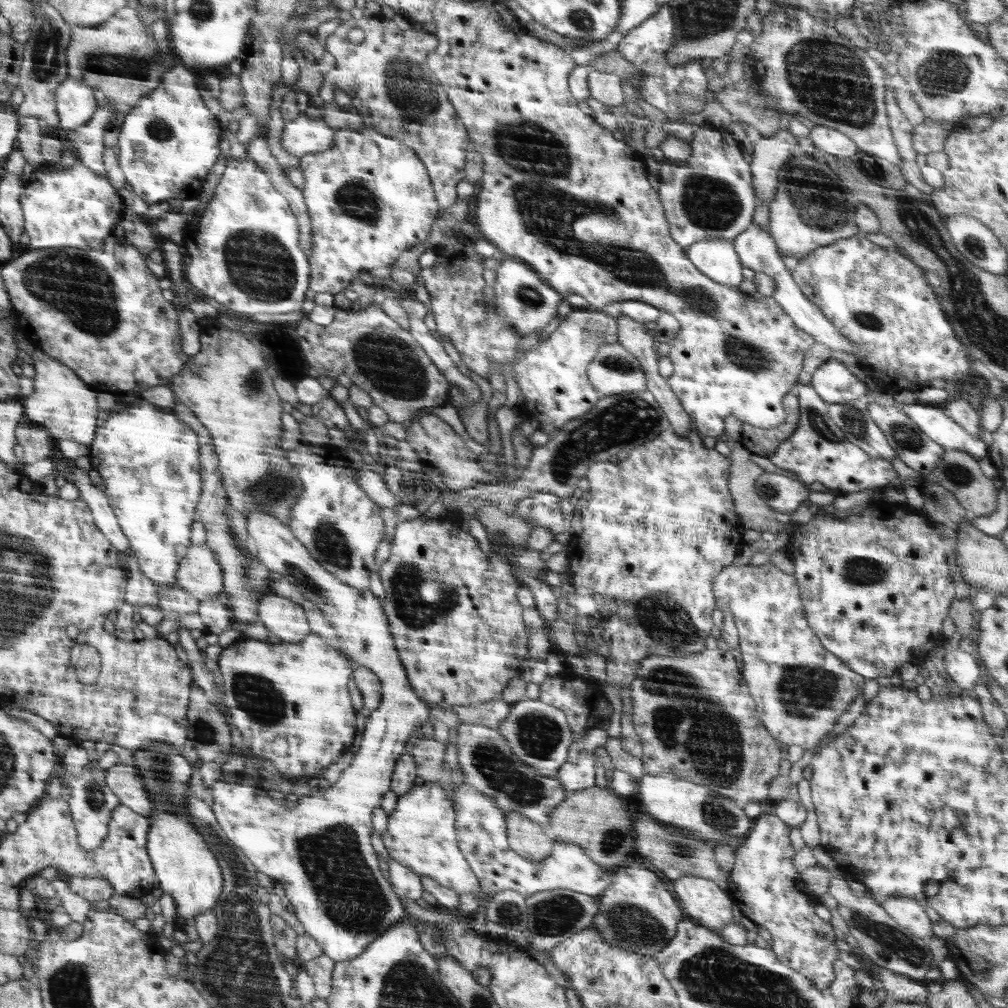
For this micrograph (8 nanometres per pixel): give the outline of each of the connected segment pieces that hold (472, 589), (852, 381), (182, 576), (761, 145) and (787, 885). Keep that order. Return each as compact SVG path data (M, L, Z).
M447 512L444 517L434 520L425 519L423 516L412 521L399 520L395 528L392 546L390 546L390 556L382 564L382 570L379 571L382 586L386 592L386 616L389 619L389 629L393 634L400 659L408 671L409 681L413 682L418 698L447 709L459 706L476 706L490 702L490 700L500 700L508 681L520 676L524 670L528 670L526 664L527 658L530 656L527 645L530 628L523 619L524 608L519 605L516 598L519 587L522 585L515 576L516 566L513 559L495 548L488 556L483 553L478 542L474 539L474 534L470 534L470 530L466 530L466 526L462 526L462 517L465 515L460 512Z
M831 358L813 373L809 383L828 404L842 404L866 396L867 386L844 363Z
M192 544L178 565L175 584L199 601L217 597L225 585L223 568L215 552L206 544Z
M780 129L772 136L754 143L749 165L751 185L758 202L769 205L775 198L779 170L792 159L792 148L796 145L795 136L786 129Z
M762 814L754 820L752 829L744 838L746 844L736 848L735 865L731 874L728 874L728 890L726 893L733 903L737 903L741 908L743 916L749 918L754 924L764 926L772 935L771 948L778 960L786 963L797 973L803 974L810 979L818 990L828 988L835 981L833 962L838 960L838 950L836 948L836 935L832 930L832 925L828 921L820 919L814 913L814 906L819 903L819 898L808 894L802 876L791 863L791 858L796 854L793 849L789 832L791 826L786 825L776 815Z

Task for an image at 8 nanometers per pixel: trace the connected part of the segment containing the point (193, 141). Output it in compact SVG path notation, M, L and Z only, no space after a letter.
M178 64L164 74L164 80L152 93L142 97L125 115L117 144L120 148L119 167L136 195L148 204L162 202L166 198L180 198L180 200L198 198L210 169L218 160L220 154L218 142L222 129L214 114L200 100L200 92L196 88L192 72L188 72L188 68Z

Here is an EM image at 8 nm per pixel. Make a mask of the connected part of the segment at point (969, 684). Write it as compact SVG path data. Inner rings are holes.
M955 649L941 655L944 669L952 677L958 690L972 689L980 681L977 660L968 652Z

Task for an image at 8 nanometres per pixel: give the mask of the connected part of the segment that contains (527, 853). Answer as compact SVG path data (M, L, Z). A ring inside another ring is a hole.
M505 812L507 842L515 853L539 863L552 853L554 839L542 826L516 812Z

